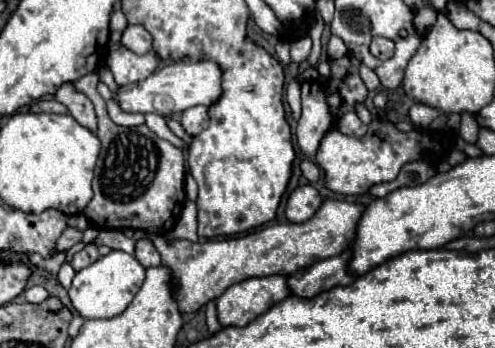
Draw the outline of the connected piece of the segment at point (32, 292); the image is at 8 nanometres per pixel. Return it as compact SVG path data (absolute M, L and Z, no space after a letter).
M29 287L29 289L25 289L23 297L25 297L29 303L41 303L41 301L45 301L45 299L49 297L49 293L47 293L45 287Z

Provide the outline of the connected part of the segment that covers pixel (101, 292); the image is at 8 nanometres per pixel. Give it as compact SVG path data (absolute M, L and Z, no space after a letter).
M111 251L109 255L99 257L93 265L75 273L69 287L69 297L73 307L83 319L107 319L123 313L133 301L135 293L145 281L143 265L125 251Z

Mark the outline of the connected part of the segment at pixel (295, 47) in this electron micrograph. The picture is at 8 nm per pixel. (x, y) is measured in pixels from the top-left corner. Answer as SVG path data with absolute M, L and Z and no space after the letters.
M299 37L299 39L291 41L291 59L295 63L307 61L309 53L311 53L311 37Z

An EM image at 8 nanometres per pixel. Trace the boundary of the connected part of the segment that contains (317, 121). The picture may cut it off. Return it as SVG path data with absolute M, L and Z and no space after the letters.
M319 81L301 83L301 103L303 103L303 111L297 121L295 137L299 149L307 157L313 157L329 125L333 125L333 117L325 103L323 85Z

